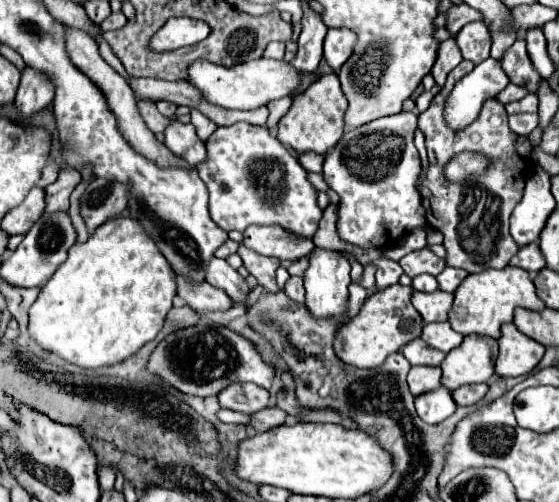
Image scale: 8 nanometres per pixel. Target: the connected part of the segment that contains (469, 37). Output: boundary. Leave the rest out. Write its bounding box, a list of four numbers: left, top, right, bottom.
[456,21,492,65]

